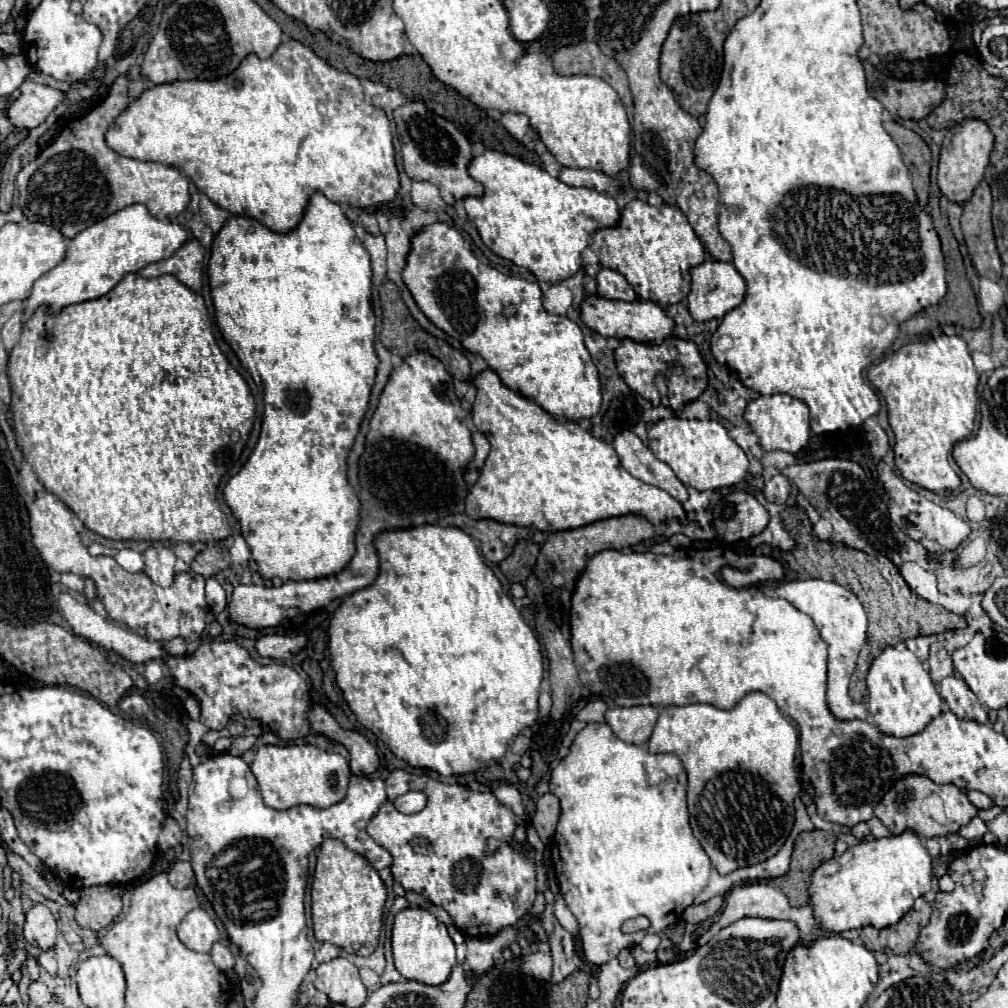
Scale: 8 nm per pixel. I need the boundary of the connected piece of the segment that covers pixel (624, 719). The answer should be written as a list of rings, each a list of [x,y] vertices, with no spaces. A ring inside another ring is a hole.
[[[633,706],[633,708],[611,708],[605,712],[605,720],[611,730],[627,744],[647,744],[653,726],[659,718],[655,706]]]

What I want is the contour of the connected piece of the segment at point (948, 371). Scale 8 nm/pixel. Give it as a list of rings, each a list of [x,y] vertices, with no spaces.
[[[959,336],[918,340],[871,366],[871,384],[885,396],[889,426],[895,432],[895,465],[901,476],[935,494],[955,492],[961,478],[951,466],[953,446],[975,428],[979,372]]]

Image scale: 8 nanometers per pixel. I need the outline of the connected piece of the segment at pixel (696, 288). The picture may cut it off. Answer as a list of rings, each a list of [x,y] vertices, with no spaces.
[[[705,260],[703,264],[691,268],[691,292],[687,296],[687,304],[691,316],[699,322],[723,318],[729,310],[737,308],[743,302],[745,294],[747,294],[747,284],[731,262]]]

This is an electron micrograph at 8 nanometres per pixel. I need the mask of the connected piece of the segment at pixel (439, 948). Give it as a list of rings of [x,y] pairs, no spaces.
[[[405,908],[395,916],[391,946],[393,946],[395,968],[407,980],[437,986],[449,978],[453,966],[457,964],[455,944],[449,938],[445,924],[439,922],[429,910],[423,908]]]

